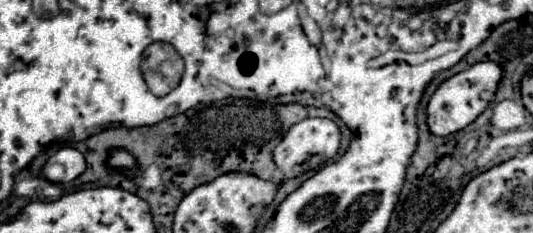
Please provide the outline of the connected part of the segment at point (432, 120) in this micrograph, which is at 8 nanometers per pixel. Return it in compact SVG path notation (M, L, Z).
M482 61L482 63L476 63L460 73L456 73L454 77L446 79L438 89L436 93L432 95L430 103L428 103L428 125L430 125L430 131L434 135L450 135L450 133L456 133L460 129L464 129L466 125L470 125L488 105L490 101L494 99L494 93L498 89L498 83L504 75L504 69L500 63L494 63L494 61Z

